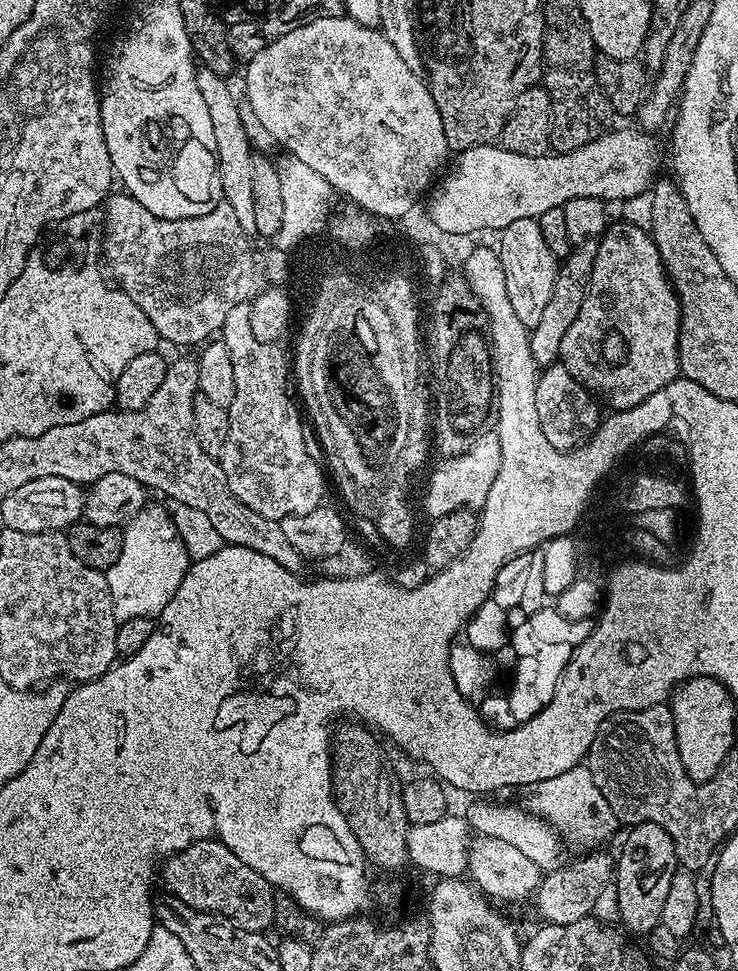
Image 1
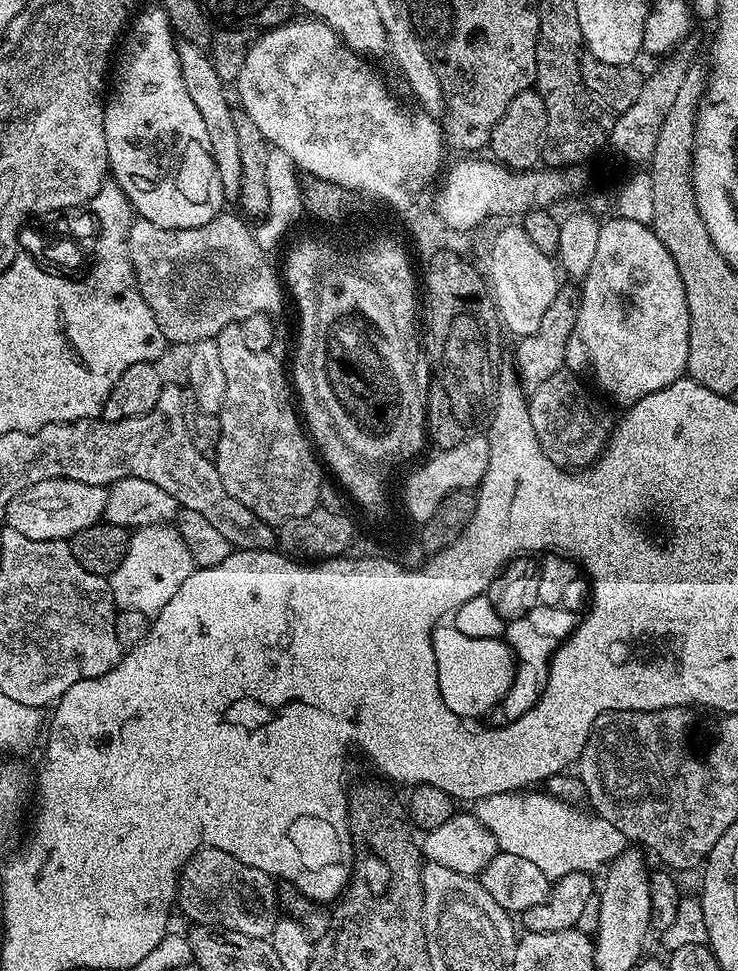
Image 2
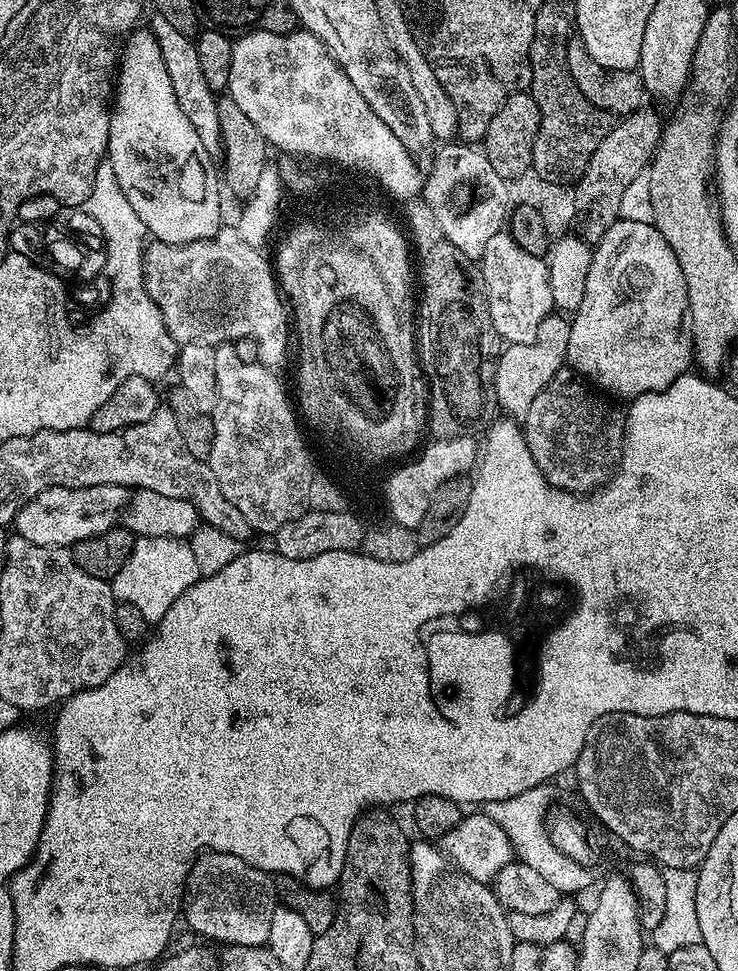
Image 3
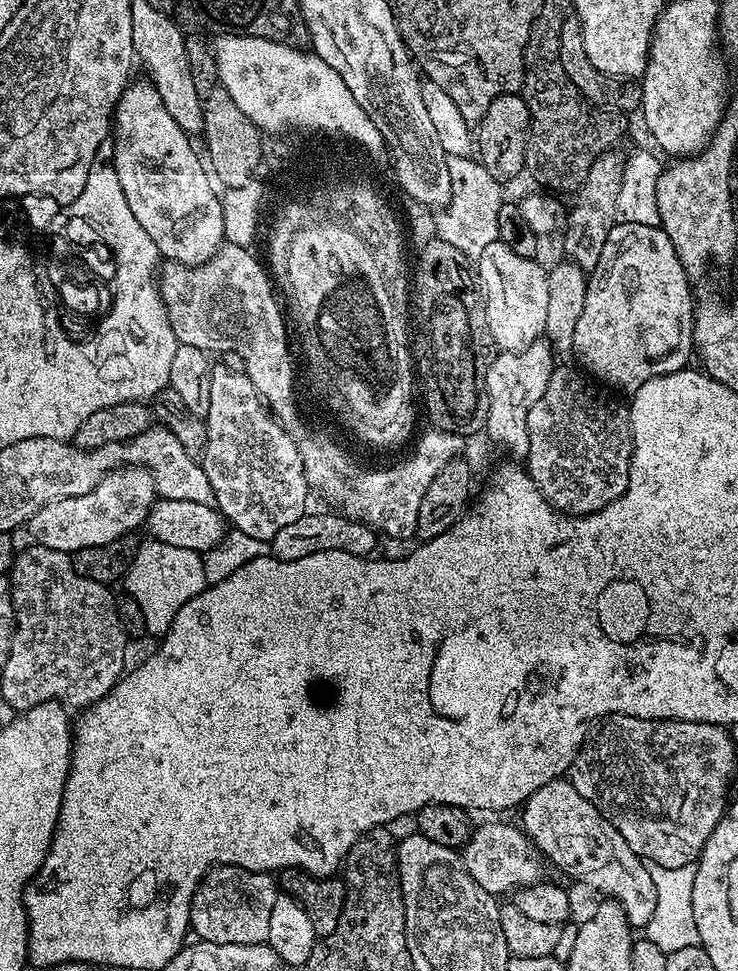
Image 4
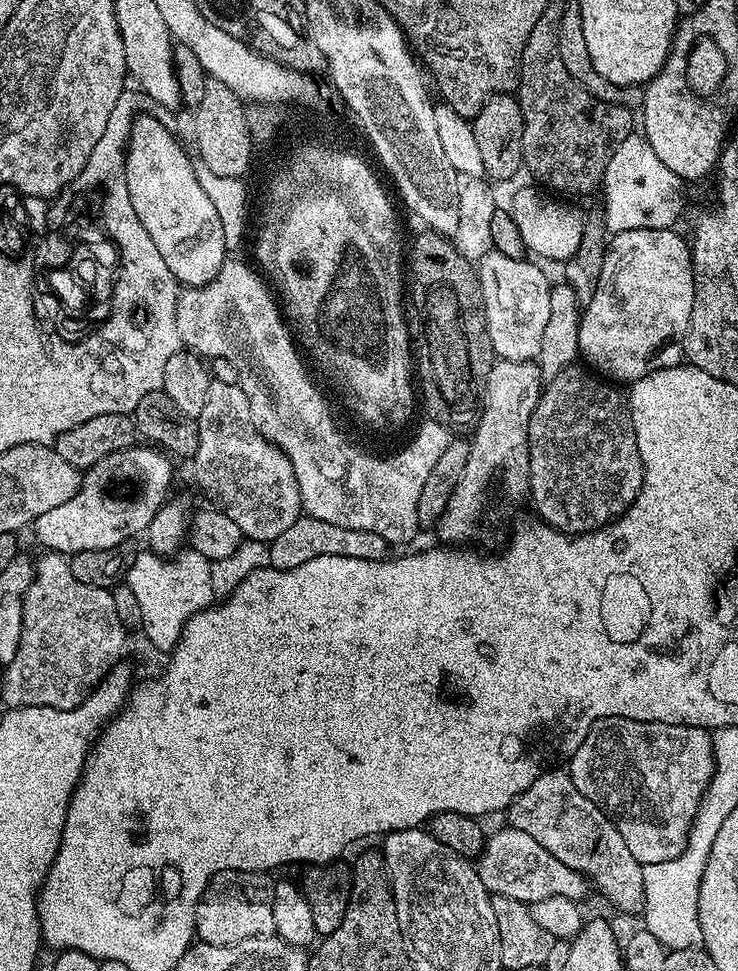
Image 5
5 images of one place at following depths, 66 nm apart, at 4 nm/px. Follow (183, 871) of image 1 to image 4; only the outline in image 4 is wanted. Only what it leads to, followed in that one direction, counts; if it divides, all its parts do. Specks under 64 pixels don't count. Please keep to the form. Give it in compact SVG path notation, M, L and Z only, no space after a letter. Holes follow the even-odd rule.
M218 864L209 867L200 879L192 896L188 923L191 931L202 940L219 944L267 944L270 913L277 895L277 881L269 873Z

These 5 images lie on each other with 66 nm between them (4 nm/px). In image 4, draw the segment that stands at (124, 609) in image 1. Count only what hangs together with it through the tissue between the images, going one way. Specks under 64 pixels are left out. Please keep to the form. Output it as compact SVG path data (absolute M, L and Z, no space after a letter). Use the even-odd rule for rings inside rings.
M145 539L130 566L126 577L127 595L142 606L142 618L147 635L163 637L174 622L174 614L190 602L199 592L204 591L204 557L194 550L182 550L182 546L170 546L166 542Z

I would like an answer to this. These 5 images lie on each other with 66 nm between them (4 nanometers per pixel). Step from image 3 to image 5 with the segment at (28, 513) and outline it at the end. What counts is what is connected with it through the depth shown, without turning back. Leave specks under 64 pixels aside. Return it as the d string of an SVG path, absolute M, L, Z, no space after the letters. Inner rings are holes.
M155 446L140 447L123 448L99 460L83 473L78 494L70 502L62 502L36 519L36 536L47 551L106 550L139 537L139 532L147 533L151 520L169 499L173 461Z

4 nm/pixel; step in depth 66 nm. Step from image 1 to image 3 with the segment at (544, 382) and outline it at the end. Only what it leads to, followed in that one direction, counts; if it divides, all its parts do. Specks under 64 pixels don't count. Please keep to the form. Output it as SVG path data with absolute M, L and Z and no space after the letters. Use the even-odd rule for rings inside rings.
M567 366L530 402L530 410L522 418L524 437L538 470L553 488L591 494L612 479L624 451L626 420L611 403L615 404Z

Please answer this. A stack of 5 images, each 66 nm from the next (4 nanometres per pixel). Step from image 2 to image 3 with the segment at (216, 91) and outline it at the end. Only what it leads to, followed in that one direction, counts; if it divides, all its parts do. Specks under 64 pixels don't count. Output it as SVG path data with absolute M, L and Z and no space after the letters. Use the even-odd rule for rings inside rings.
M156 16L150 24L150 30L156 36L158 46L162 50L162 62L166 62L166 74L170 74L170 86L174 86L174 98L178 98L178 106L182 106L182 114L190 118L190 126L198 130L198 138L202 138L205 153L219 153L220 127L218 126L217 93L206 82L206 74L202 74L202 62L198 62L198 50L193 37L182 34L182 30L174 30L166 18Z

